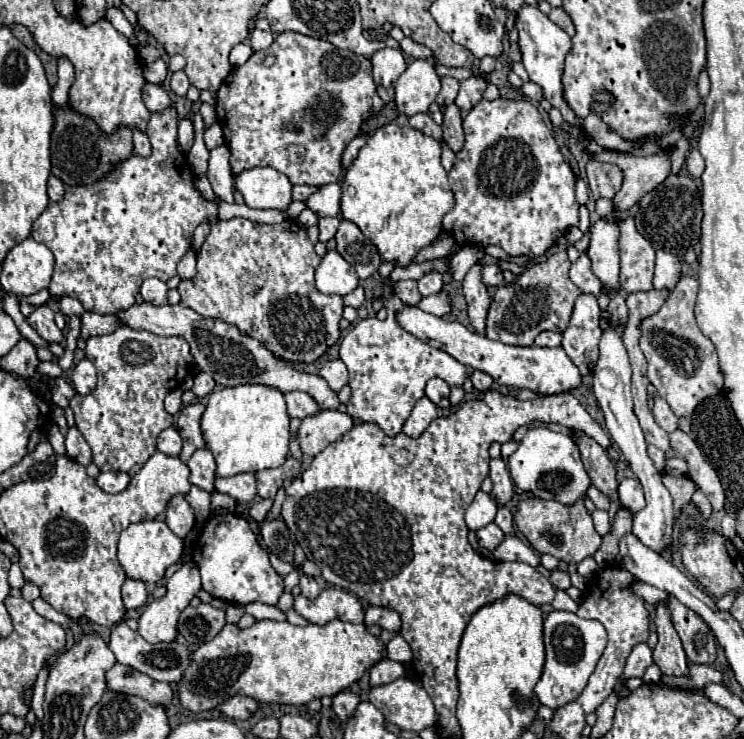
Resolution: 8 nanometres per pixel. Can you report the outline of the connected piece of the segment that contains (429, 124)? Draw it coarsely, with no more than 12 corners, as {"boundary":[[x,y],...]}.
{"boundary":[[428,113],[410,117],[410,125],[442,141],[440,125]]}

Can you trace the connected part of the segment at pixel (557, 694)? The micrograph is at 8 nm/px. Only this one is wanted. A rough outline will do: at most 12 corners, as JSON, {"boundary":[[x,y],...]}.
{"boundary":[[576,613],[544,619],[542,705],[574,701],[606,647],[606,629]]}

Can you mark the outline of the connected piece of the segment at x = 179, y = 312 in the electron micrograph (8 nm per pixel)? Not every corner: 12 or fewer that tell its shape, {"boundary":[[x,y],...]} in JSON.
{"boundary":[[132,305],[132,329],[184,337],[218,385],[260,383],[340,407],[320,375],[296,371],[236,325],[182,305]]}

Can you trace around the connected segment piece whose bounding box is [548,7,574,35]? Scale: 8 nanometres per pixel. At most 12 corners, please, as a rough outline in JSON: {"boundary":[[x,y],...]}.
{"boundary":[[562,7],[548,15],[568,35],[574,35],[574,23]]}

